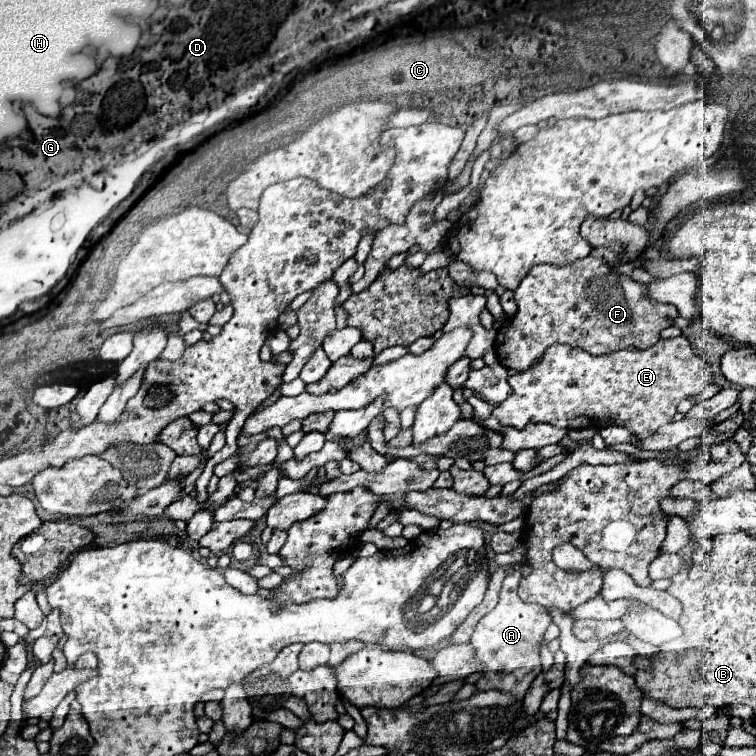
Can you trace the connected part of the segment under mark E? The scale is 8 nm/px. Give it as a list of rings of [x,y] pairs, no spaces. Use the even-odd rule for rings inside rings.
[[[684,336],[664,340],[660,338],[654,346],[646,350],[636,348],[624,348],[618,352],[610,352],[604,356],[592,356],[584,350],[576,350],[564,344],[550,346],[542,360],[526,372],[514,374],[508,378],[512,386],[512,396],[498,404],[492,412],[492,416],[502,426],[512,426],[518,430],[524,430],[528,424],[536,422],[548,422],[554,426],[566,426],[566,428],[604,428],[604,426],[622,426],[628,428],[636,438],[644,440],[664,424],[670,424],[676,416],[678,404],[704,390],[704,386],[712,384],[712,372],[704,366],[702,358],[698,358],[692,352],[690,342]]]

